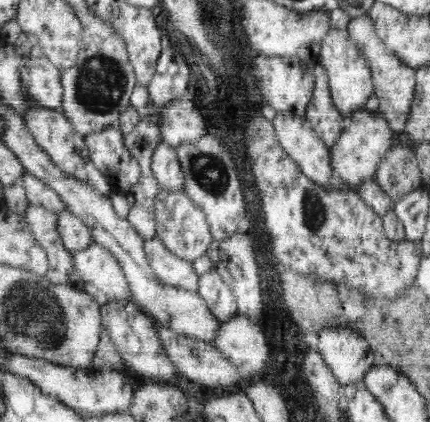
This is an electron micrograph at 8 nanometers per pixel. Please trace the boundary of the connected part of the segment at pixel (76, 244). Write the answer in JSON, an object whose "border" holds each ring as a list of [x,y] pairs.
{"border":[[[69,209],[58,212],[58,229],[64,245],[72,252],[86,249],[93,242],[89,227]]]}

